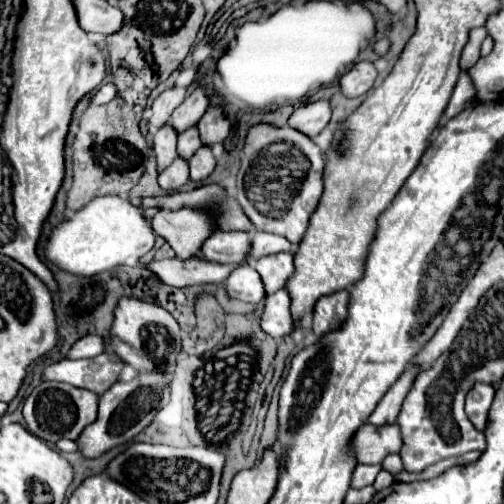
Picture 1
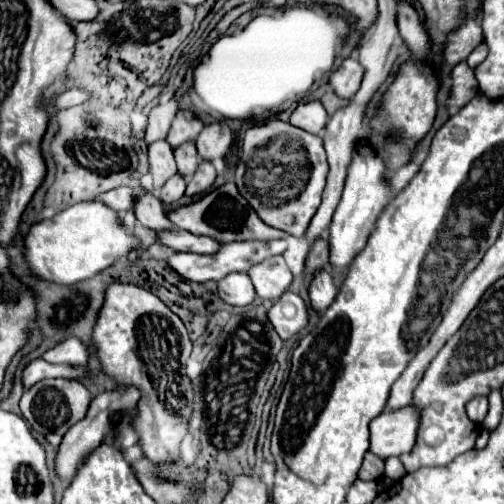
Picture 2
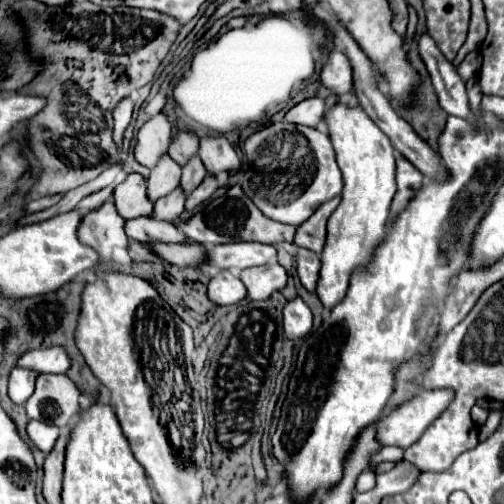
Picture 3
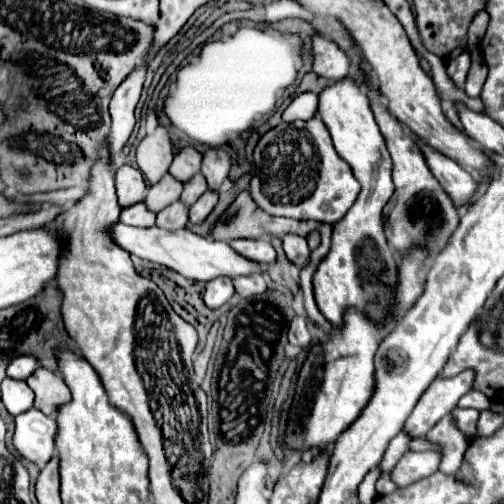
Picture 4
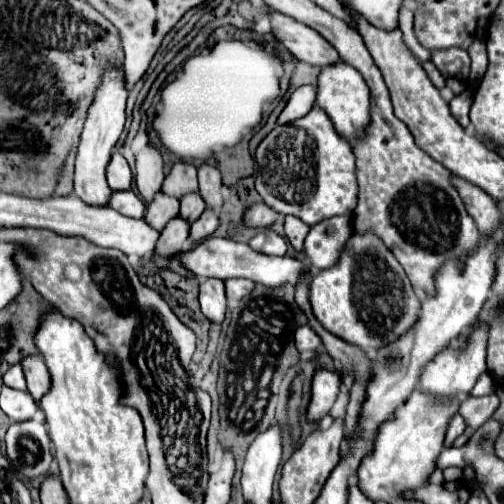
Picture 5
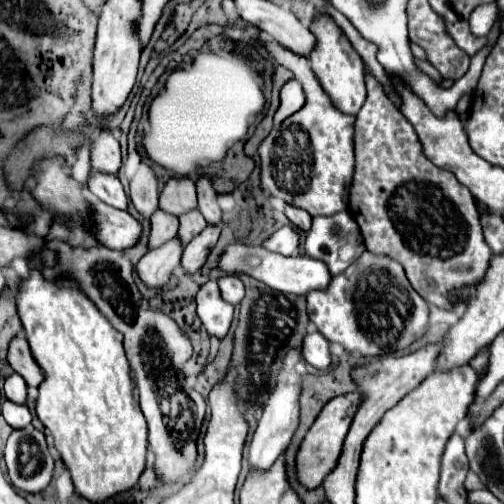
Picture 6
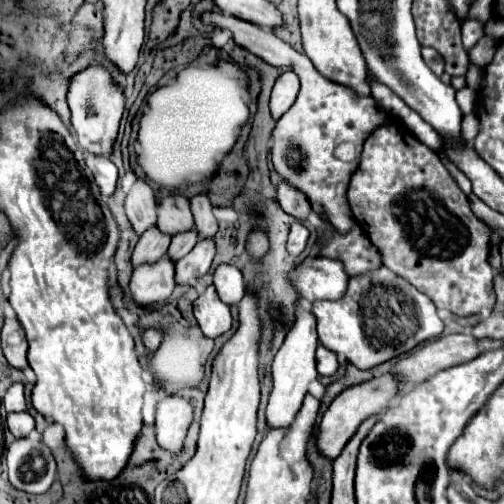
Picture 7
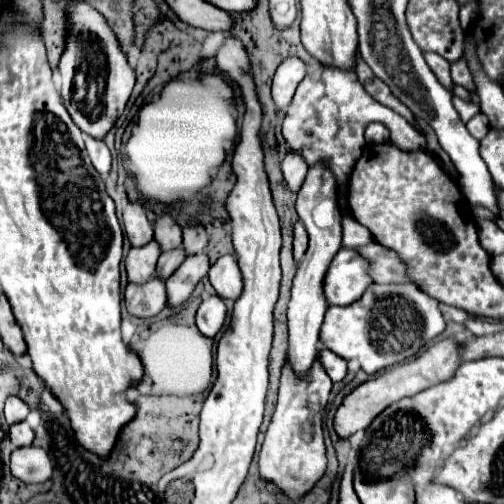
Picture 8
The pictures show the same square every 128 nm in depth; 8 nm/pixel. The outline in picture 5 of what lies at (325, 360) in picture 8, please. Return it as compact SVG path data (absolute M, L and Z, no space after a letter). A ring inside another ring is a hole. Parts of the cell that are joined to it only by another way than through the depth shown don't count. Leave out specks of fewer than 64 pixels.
M300 326L294 332L294 342L296 342L298 352L306 352L306 350L308 352L316 352L322 340L320 340L320 336L310 326Z

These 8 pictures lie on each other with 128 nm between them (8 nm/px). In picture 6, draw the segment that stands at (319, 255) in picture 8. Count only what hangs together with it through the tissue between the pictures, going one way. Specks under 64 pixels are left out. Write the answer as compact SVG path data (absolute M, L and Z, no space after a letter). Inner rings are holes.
M290 350L286 360L284 360L284 368L280 372L280 378L278 378L278 386L276 390L270 394L268 398L268 406L264 408L264 414L258 422L258 428L252 436L252 442L250 442L250 452L248 452L248 460L250 460L250 468L256 468L256 470L268 470L282 452L286 452L288 444L290 444L290 438L294 434L294 430L298 428L298 414L300 414L300 406L298 406L298 400L300 400L300 382L302 382L302 372L304 370L304 360L302 360L302 354L296 352L296 350Z

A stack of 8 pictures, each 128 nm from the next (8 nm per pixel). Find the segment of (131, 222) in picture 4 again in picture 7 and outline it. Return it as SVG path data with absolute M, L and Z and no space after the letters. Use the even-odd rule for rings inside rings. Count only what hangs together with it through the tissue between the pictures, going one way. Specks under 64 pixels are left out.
M86 154L86 166L90 168L94 182L100 188L100 194L110 198L116 190L116 182L118 182L118 168L114 166L114 162L108 156L92 156Z

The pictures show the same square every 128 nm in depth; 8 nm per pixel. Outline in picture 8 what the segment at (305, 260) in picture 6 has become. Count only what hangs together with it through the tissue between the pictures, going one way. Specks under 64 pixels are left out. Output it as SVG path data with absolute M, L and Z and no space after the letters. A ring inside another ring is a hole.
M340 248L324 276L324 296L330 306L348 306L370 286L368 260L356 250Z

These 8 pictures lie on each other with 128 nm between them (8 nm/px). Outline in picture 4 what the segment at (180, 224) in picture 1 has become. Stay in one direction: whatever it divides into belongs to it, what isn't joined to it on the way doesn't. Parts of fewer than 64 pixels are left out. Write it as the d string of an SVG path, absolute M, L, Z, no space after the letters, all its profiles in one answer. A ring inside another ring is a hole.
M120 166L116 172L116 194L120 208L128 208L132 204L138 204L144 200L146 192L146 180L140 170L132 166Z

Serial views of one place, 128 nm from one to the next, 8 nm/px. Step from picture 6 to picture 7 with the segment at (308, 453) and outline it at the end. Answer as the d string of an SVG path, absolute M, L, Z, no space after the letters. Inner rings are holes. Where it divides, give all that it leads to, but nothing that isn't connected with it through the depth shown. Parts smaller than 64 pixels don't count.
M384 374L380 378L372 378L368 382L362 382L362 384L356 384L344 392L340 392L332 404L328 406L328 410L324 412L322 416L322 422L320 422L320 428L318 428L318 438L316 438L316 448L322 456L326 456L328 460L336 460L342 452L342 448L346 446L346 442L354 436L356 428L368 418L368 416L378 416L382 414L388 404L392 400L396 400L396 386L398 386L398 380L392 376L392 374Z

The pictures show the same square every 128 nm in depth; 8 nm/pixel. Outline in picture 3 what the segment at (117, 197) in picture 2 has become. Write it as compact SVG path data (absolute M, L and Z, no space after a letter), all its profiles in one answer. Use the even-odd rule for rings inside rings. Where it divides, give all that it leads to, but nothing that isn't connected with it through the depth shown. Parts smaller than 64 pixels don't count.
M108 186L108 188L104 188L104 190L96 192L96 194L90 194L90 196L86 196L84 200L80 200L80 204L76 206L76 210L84 212L84 214L90 212L90 210L96 210L96 208L100 208L104 202L110 200L112 192L114 192L114 186Z

